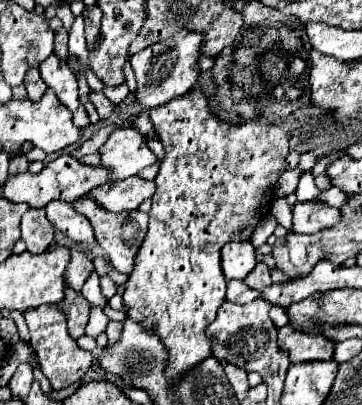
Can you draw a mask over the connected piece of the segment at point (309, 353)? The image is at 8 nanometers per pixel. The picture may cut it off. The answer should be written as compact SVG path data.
M288 325L278 329L278 345L288 351L292 363L302 361L332 361L336 343L324 335L306 335L292 331Z

